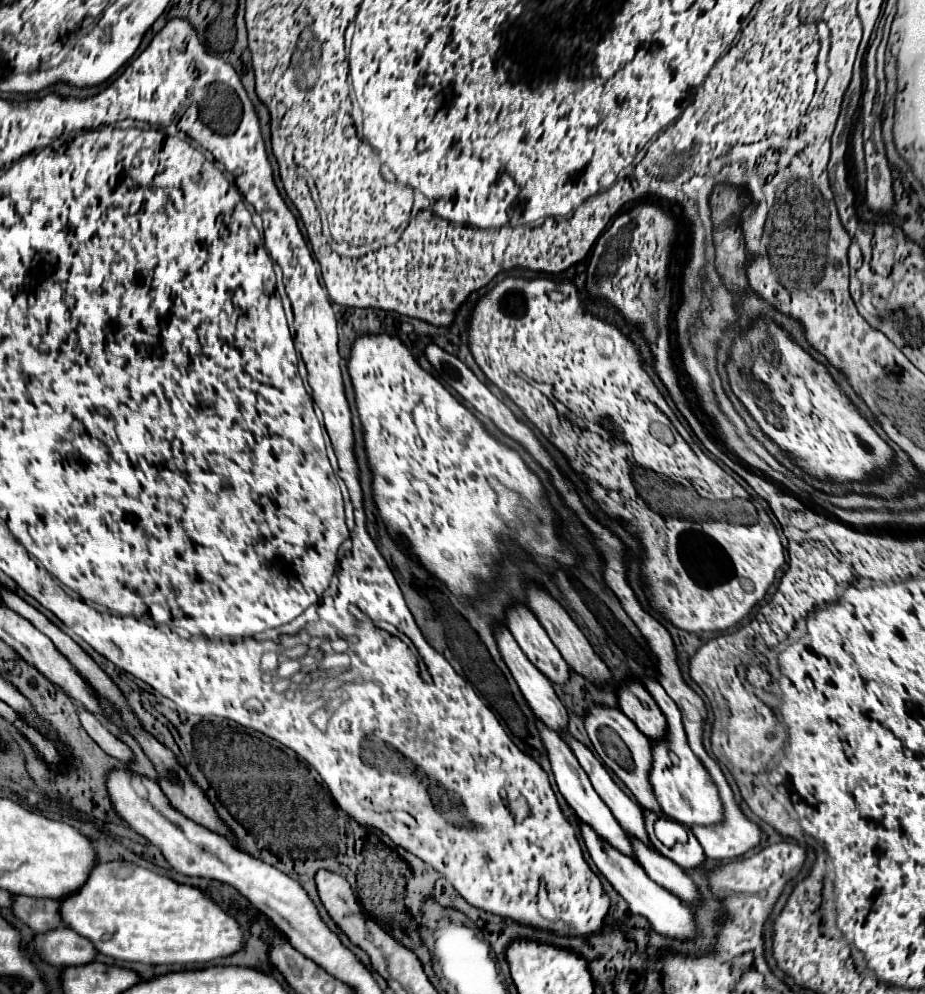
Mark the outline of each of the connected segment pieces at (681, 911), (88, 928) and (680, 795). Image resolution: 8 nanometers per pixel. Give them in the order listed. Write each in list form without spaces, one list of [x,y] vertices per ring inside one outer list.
[[[573,814],[573,822],[575,822],[575,826],[579,828],[579,834],[581,834],[581,838],[583,838],[585,846],[587,846],[587,852],[589,852],[589,856],[593,858],[595,866],[597,866],[599,872],[611,882],[611,886],[627,900],[629,910],[631,910],[633,914],[645,916],[645,918],[651,922],[651,926],[653,926],[659,934],[663,934],[663,936],[667,936],[667,938],[675,938],[675,940],[693,940],[693,938],[695,938],[695,922],[693,922],[693,916],[691,916],[691,912],[685,908],[685,904],[683,904],[677,896],[673,896],[669,890],[665,890],[665,888],[661,888],[659,884],[655,884],[655,882],[645,874],[643,866],[641,866],[637,860],[633,860],[633,858],[627,856],[627,854],[621,854],[621,852],[619,852],[617,848],[613,848],[609,842],[605,842],[603,838],[599,838],[597,832],[595,832],[589,824],[585,824],[581,818],[577,818],[575,814]]]
[[[125,860],[95,864],[75,894],[59,898],[59,916],[65,928],[87,938],[97,952],[123,962],[211,962],[243,946],[235,918],[207,894]]]
[[[645,674],[645,678],[641,678],[641,682],[645,684],[645,688],[649,690],[649,694],[653,696],[653,700],[657,702],[659,710],[663,712],[663,716],[667,720],[667,736],[661,740],[649,740],[649,744],[651,744],[649,784],[651,784],[651,790],[657,798],[661,810],[665,814],[669,814],[669,818],[673,818],[677,822],[685,822],[687,826],[689,824],[713,824],[713,822],[721,820],[723,810],[721,810],[721,802],[717,796],[717,788],[711,782],[705,768],[701,766],[701,762],[695,758],[695,754],[687,746],[679,708],[665,694],[661,684],[657,684],[653,678],[649,678]]]

